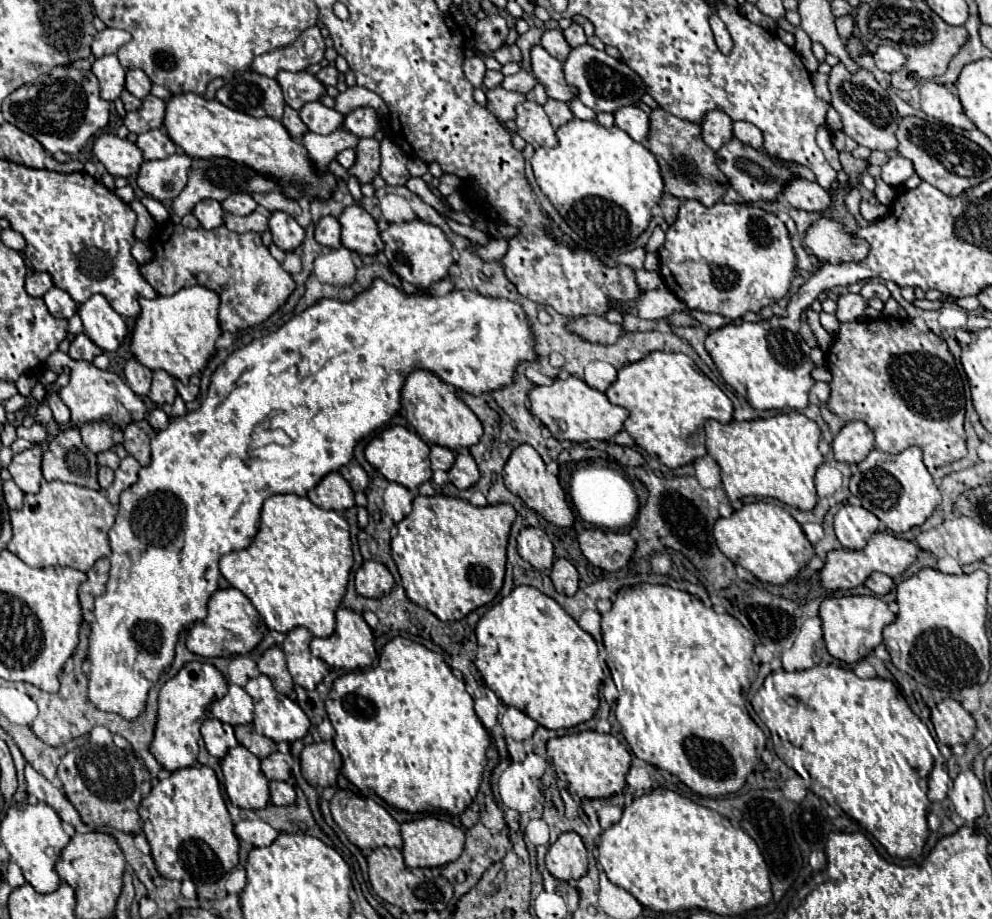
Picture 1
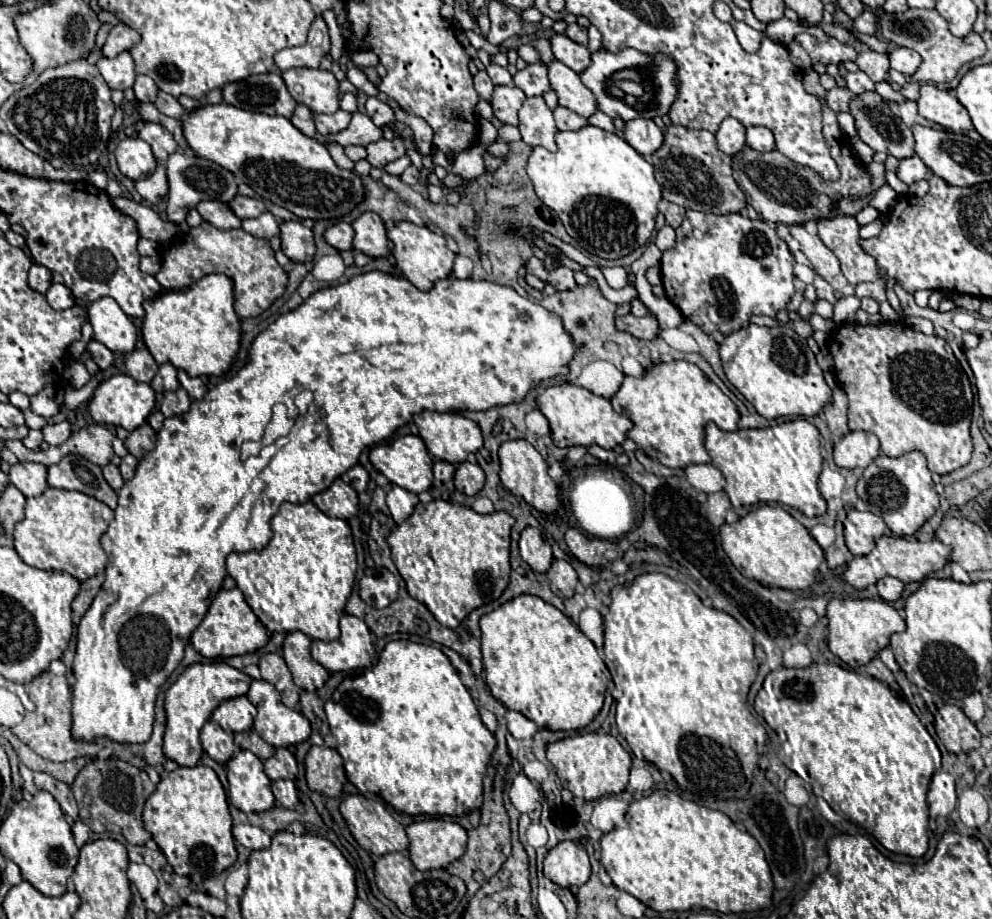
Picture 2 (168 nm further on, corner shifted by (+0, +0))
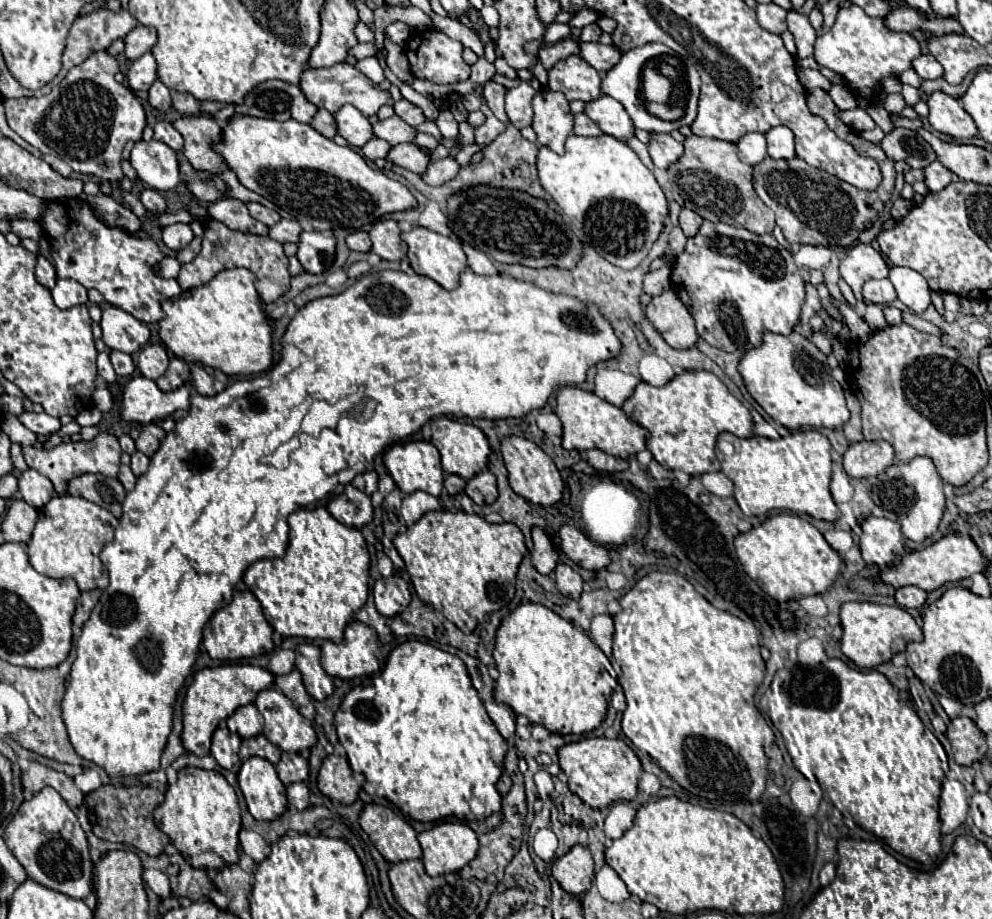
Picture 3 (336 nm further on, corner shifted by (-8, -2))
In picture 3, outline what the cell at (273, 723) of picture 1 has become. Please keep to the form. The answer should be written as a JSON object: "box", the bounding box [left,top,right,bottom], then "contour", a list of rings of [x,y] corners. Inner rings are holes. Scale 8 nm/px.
{"box":[254,687,318,753],"contour":[[[266,687],[256,695],[254,705],[264,717],[264,735],[270,743],[288,753],[300,753],[316,745],[318,737],[292,701],[276,687]]]}

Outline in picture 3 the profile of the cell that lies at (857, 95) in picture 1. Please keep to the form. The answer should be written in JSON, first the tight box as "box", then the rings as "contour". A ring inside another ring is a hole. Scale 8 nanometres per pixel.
{"box":[880,127,936,169],"contour":[[[894,127],[890,133],[884,135],[880,147],[888,159],[894,159],[894,161],[902,159],[910,167],[922,169],[928,163],[936,161],[934,149],[916,131],[910,131],[910,129]]]}

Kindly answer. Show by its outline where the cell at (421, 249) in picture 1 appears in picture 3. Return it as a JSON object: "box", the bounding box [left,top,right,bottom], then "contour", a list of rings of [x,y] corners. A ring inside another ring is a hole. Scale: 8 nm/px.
{"box":[402,227,466,289],"contour":[[[424,227],[402,233],[402,239],[408,245],[410,265],[418,275],[430,277],[444,289],[458,287],[458,277],[466,269],[466,255],[458,241]]]}

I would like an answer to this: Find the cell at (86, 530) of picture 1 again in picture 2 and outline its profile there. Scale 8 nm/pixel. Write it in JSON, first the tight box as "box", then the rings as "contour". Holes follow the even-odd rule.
{"box":[14,487,114,581],"contour":[[[48,487],[40,497],[26,501],[26,517],[14,527],[14,549],[20,559],[36,569],[66,571],[78,581],[104,573],[108,557],[100,547],[100,537],[114,519],[114,511],[94,497],[78,491]]]}

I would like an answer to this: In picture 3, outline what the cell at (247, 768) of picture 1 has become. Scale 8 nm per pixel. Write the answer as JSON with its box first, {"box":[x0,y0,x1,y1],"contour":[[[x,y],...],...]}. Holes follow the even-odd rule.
{"box":[238,759,288,821],"contour":[[[246,759],[238,771],[238,785],[254,819],[272,821],[284,813],[288,805],[284,795],[286,789],[278,779],[274,765],[266,759]]]}

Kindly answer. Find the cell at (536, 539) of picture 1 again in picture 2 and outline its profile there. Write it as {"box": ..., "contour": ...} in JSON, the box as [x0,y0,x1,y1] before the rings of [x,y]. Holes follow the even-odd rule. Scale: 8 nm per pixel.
{"box":[520,527,552,573],"contour":[[[526,527],[520,535],[520,555],[538,573],[546,573],[552,565],[552,549],[536,527]]]}

